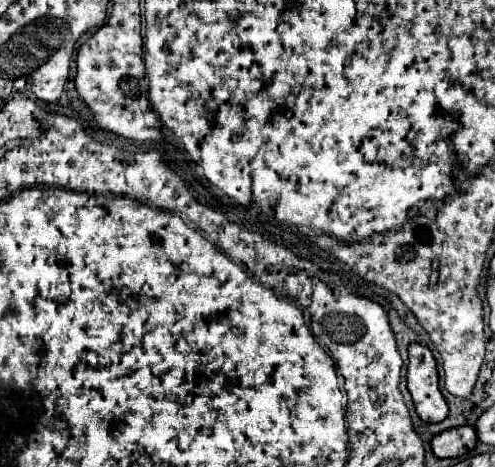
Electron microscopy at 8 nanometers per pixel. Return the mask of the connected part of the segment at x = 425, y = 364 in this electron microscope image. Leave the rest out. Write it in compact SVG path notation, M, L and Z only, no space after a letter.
M421 343L409 345L407 387L413 395L415 411L425 423L439 423L447 417L449 409L445 397L439 391L435 357Z

